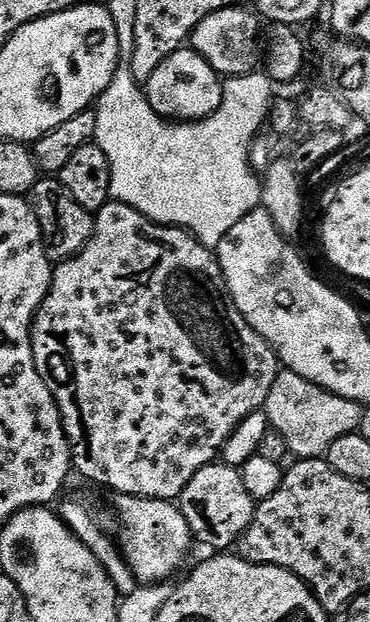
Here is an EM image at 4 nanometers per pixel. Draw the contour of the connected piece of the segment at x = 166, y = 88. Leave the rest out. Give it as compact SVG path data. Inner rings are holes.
M182 47L177 53L171 53L167 59L154 71L146 86L150 107L159 117L173 123L202 121L209 117L222 103L224 81L220 74L202 59L190 47Z

